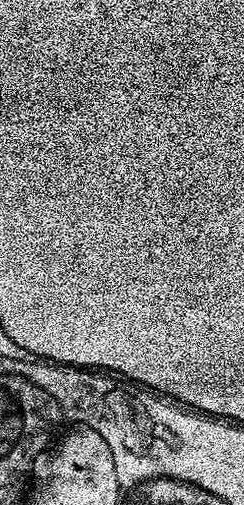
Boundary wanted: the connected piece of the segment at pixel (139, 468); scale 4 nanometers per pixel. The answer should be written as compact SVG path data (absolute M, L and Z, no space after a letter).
M30 359L30 373L25 373L23 378L48 391L48 395L52 395L52 399L56 399L56 403L62 406L69 420L71 417L74 423L92 427L92 431L100 434L104 443L108 443L108 451L112 451L112 463L116 463L119 486L137 486L143 479L159 476L155 469L148 467L146 445L138 445L138 437L106 437L106 429L98 429L98 397L114 397L114 381L105 381L104 375L93 374L88 367L47 363L41 359Z

